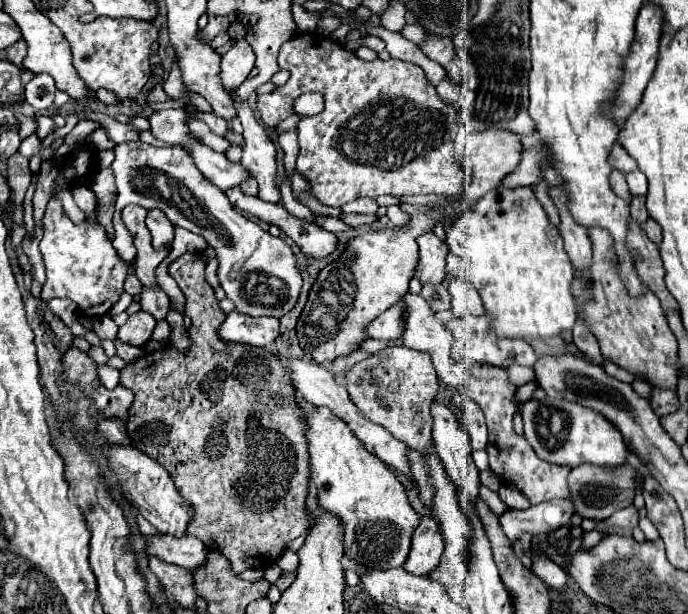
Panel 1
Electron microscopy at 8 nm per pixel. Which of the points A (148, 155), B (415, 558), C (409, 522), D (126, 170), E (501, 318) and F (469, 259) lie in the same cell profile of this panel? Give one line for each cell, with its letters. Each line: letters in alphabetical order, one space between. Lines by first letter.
A D
B
C
E F

